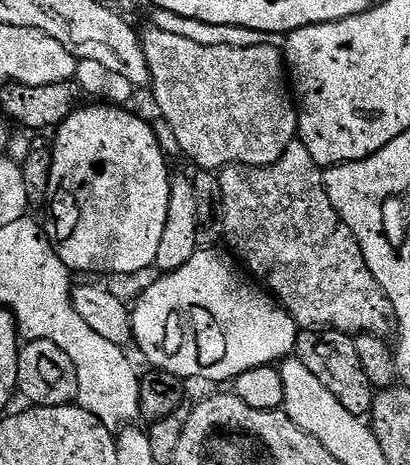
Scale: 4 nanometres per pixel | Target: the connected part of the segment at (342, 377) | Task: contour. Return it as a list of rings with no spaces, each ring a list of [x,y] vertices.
[[[303,330],[295,341],[293,354],[301,360],[301,364],[305,364],[305,368],[309,368],[309,372],[313,372],[313,376],[317,376],[317,380],[321,380],[321,384],[325,384],[325,388],[329,388],[329,392],[333,392],[333,396],[337,396],[337,400],[345,407],[345,412],[353,412],[353,416],[358,418],[370,415],[377,391],[369,384],[365,371],[361,369],[361,359],[357,357],[352,335],[342,334],[339,330]]]

